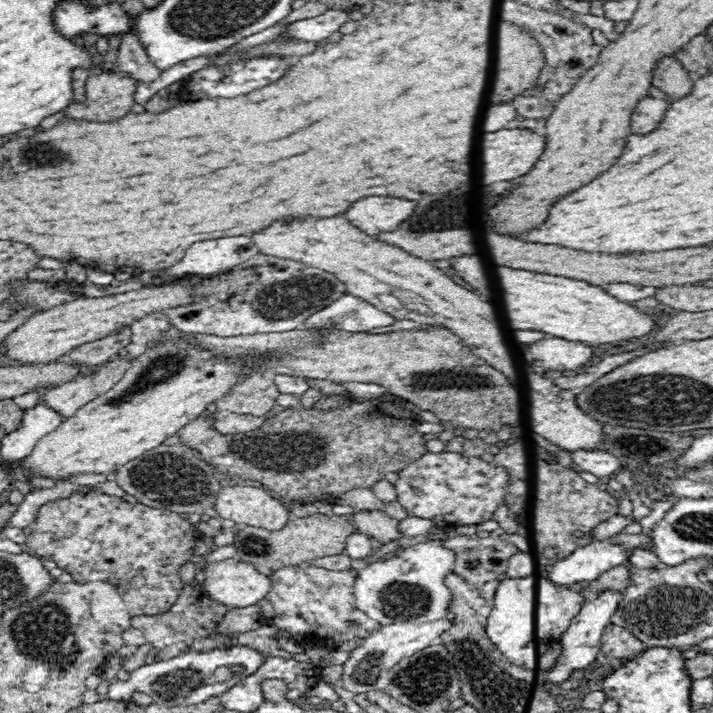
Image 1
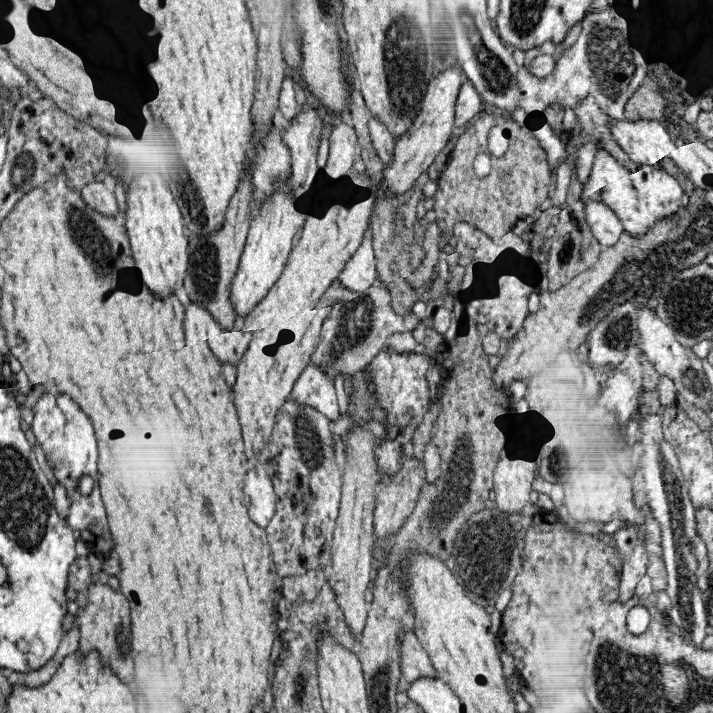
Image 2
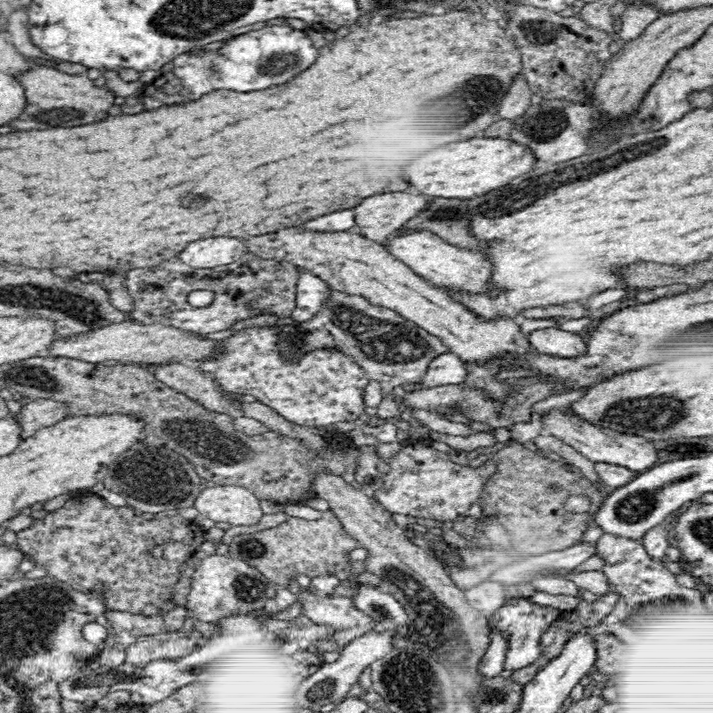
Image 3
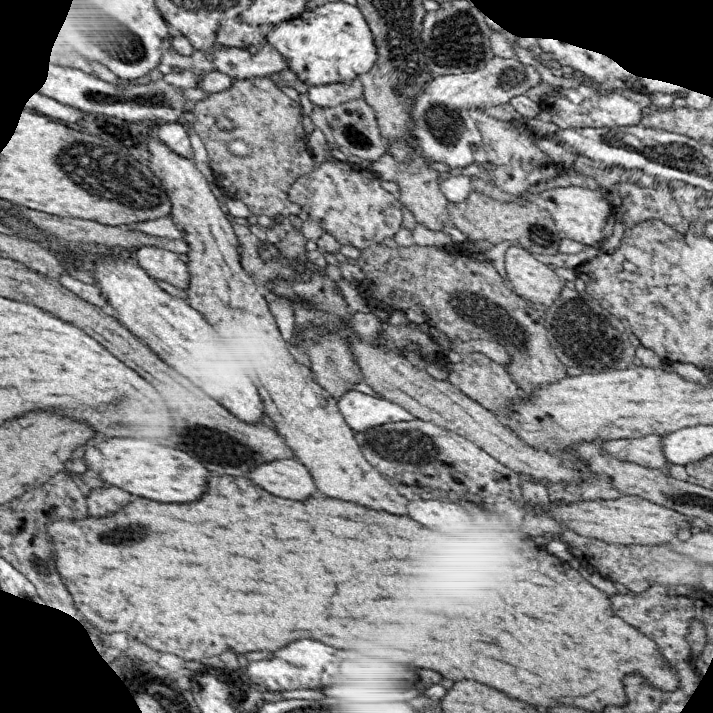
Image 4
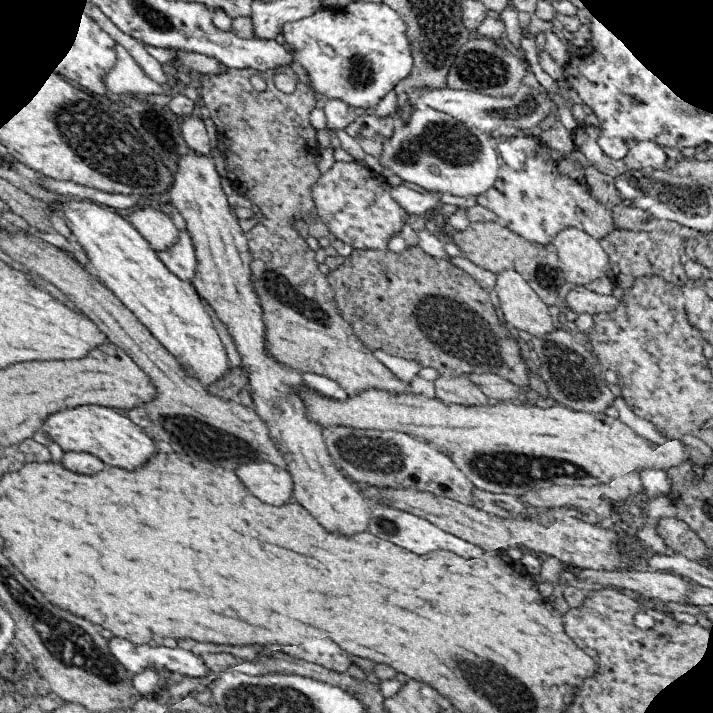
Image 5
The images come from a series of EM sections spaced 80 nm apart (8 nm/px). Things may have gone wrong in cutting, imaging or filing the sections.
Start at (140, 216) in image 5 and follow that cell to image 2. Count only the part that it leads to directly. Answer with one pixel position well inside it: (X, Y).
(342, 154)

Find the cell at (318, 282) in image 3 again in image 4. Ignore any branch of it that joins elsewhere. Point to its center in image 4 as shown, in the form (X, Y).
(362, 412)

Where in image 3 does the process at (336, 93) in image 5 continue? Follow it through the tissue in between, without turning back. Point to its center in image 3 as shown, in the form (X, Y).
(523, 622)

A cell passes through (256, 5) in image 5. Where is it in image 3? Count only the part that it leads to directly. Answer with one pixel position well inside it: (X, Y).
(544, 696)

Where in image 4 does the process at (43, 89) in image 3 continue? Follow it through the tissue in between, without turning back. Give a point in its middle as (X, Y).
(471, 704)

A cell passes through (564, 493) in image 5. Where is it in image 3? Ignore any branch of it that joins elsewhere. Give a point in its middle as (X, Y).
(34, 415)

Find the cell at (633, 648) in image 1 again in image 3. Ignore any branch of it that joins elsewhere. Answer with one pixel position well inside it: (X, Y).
(614, 657)

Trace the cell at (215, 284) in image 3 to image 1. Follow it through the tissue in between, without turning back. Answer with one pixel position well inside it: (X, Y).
(265, 295)

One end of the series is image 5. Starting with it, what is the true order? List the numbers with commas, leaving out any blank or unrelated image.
5, 1, 4, 2, 3

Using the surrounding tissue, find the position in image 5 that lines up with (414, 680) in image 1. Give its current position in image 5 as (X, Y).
(496, 73)

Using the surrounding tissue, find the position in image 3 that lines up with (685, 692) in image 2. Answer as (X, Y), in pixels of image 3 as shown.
(22, 680)

